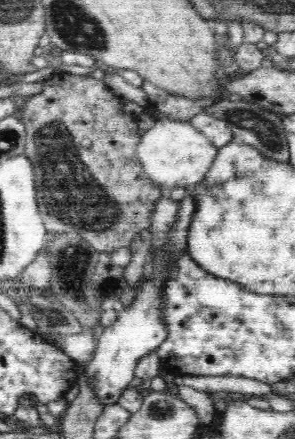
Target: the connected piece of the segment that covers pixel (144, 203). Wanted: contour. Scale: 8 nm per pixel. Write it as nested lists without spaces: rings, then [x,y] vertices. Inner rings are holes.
[[[58,71],[44,82],[42,92],[30,96],[22,109],[18,110],[19,117],[26,125],[26,136],[28,138],[26,150],[23,154],[30,159],[30,164],[33,166],[35,198],[38,199],[39,213],[43,218],[47,232],[80,235],[94,249],[108,254],[116,249],[129,248],[135,234],[149,227],[150,219],[152,219],[154,209],[158,200],[161,199],[163,191],[161,186],[146,175],[146,171],[143,170],[138,160],[136,148],[141,139],[140,134],[138,134],[138,117],[122,116],[122,108],[120,108],[122,103],[124,103],[124,99],[110,92],[102,79],[95,79],[91,75],[72,75],[64,71]]]

